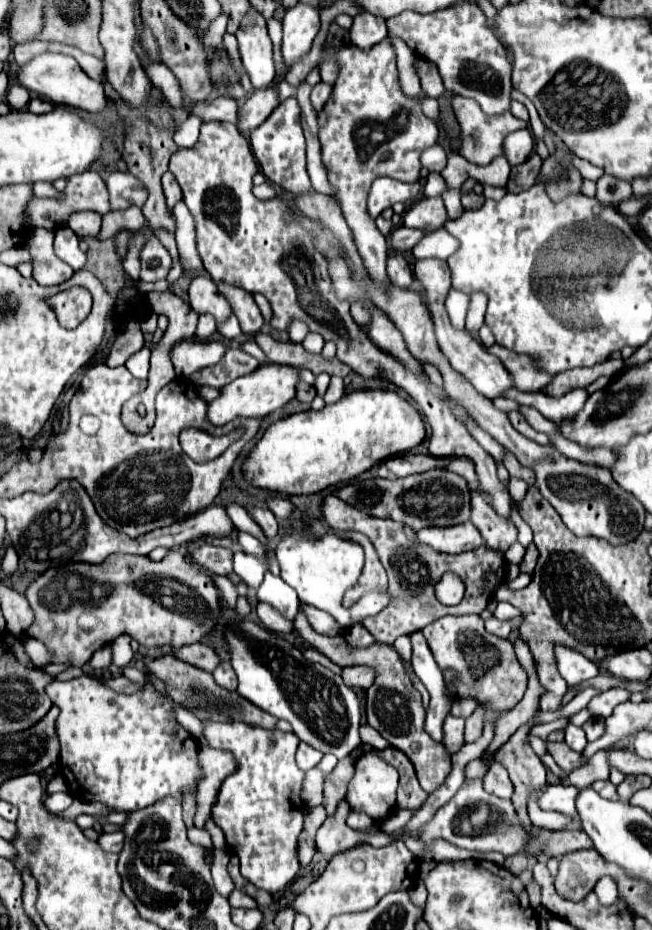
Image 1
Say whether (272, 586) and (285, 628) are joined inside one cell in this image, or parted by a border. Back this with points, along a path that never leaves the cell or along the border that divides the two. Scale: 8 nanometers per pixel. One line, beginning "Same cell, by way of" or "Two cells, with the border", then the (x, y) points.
Two cells, with the border (259, 603), (265, 602), (266, 604), (272, 605), (272, 608), (275, 608), (281, 615), (283, 615), (285, 619), (288, 619), (294, 625)

